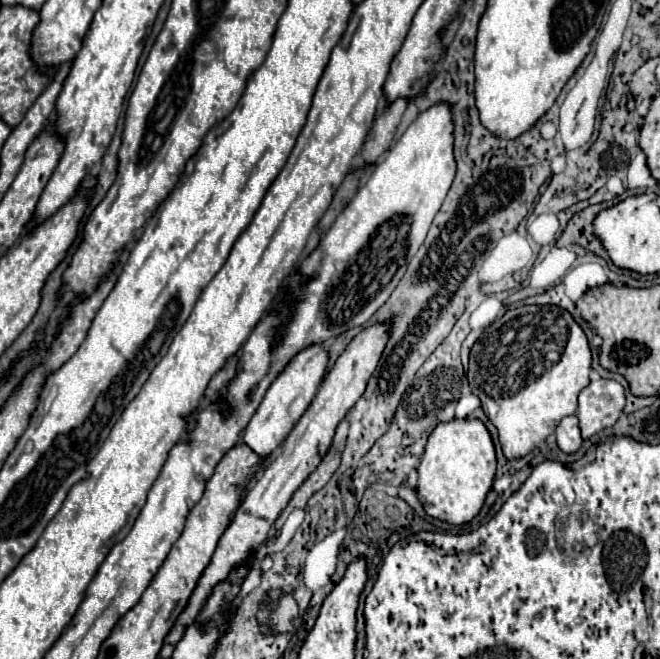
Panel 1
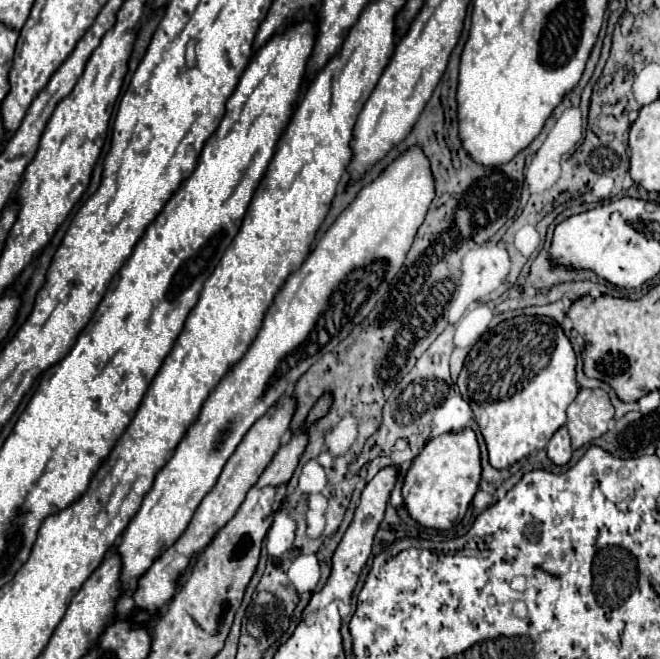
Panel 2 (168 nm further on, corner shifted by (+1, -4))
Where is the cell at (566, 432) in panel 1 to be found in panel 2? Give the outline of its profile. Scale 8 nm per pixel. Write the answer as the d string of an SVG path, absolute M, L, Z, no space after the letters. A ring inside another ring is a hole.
M561 427L549 441L547 445L547 457L555 463L555 465L565 465L571 459L571 443L569 443L569 433L567 427Z

